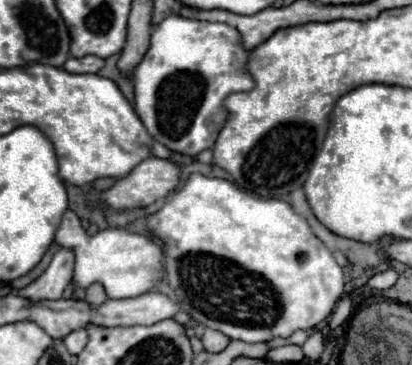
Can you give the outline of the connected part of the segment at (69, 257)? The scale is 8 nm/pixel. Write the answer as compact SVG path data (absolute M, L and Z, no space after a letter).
M59 249L51 259L49 267L45 269L45 273L17 293L27 301L61 299L71 277L73 277L73 253L69 249Z

